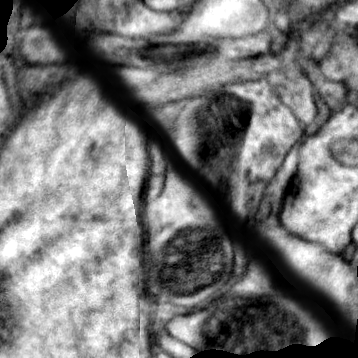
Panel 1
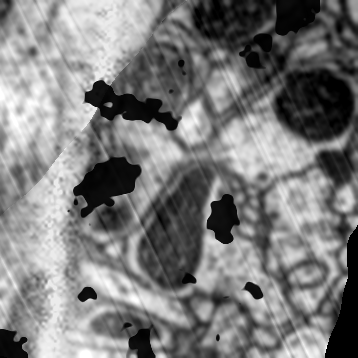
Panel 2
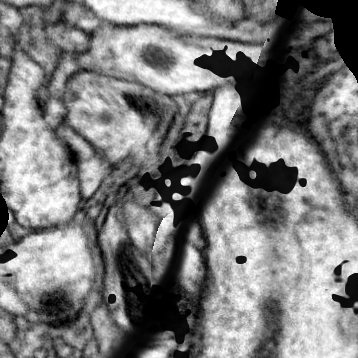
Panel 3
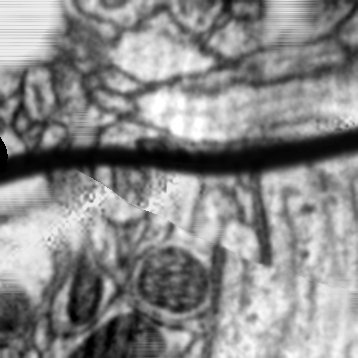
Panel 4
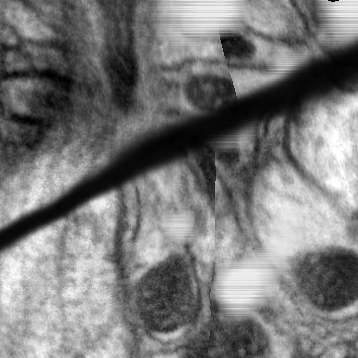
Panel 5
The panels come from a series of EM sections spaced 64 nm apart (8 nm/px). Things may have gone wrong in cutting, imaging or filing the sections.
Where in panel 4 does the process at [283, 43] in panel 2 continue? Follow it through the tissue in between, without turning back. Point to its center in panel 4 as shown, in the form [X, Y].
[103, 237]

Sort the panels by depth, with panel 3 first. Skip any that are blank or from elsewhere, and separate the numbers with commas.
3, 4, 1, 5, 2

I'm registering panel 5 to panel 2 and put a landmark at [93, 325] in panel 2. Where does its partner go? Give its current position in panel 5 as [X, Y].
[190, 88]

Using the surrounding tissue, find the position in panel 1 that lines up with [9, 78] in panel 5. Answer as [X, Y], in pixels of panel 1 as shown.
[26, 29]

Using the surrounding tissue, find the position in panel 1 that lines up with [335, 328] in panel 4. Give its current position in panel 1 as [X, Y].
[23, 346]

